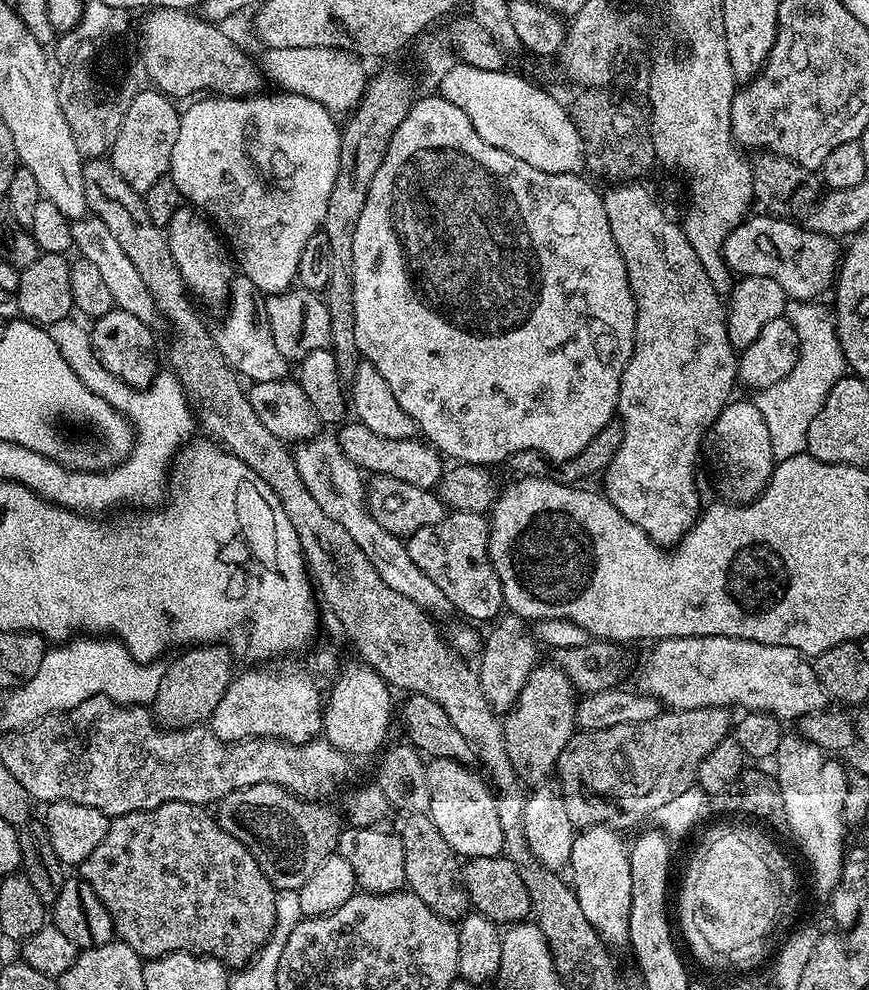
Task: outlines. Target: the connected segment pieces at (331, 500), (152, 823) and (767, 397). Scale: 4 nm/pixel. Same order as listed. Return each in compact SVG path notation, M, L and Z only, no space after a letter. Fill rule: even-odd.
M321 434L297 448L300 449L295 449L294 452L296 465L298 474L302 474L302 482L306 482L306 490L310 490L318 506L322 506L322 510L330 518L334 518L338 526L343 526L350 533L350 538L354 538L354 542L358 542L362 554L370 558L374 570L378 570L382 577L382 582L398 590L398 594L410 598L410 602L429 614L451 613L453 607L450 598L446 598L446 594L442 594L442 590L438 590L438 586L434 586L434 582L430 582L430 578L426 578L426 574L418 570L414 558L410 558L407 543L401 537L390 534L390 530L386 530L368 511L365 473L354 466L350 458L346 458L339 439L332 437L331 440L327 434Z
M175 800L150 810L111 817L106 830L106 838L102 838L102 842L98 842L98 847L91 852L90 858L86 858L78 865L78 876L79 879L90 882L94 894L98 894L98 898L102 898L102 906L106 906L106 910L110 910L110 918L114 922L116 936L144 960L158 960L162 956L169 956L172 952L194 952L201 956L222 958L225 965L232 970L243 968L261 952L276 925L277 889L273 888L266 878L266 874L262 874L258 862L254 860L254 854L250 854L250 850L246 850L246 846L242 846L242 842L238 842L236 836L226 834L226 830L222 830L215 815L203 804Z
M788 300L786 318L798 334L798 362L794 370L782 378L782 382L774 382L774 386L759 389L754 400L770 432L776 462L807 453L810 422L814 422L814 414L822 410L822 402L826 402L832 387L846 374L846 361L842 342L838 338L836 317L829 305L827 308L820 300Z

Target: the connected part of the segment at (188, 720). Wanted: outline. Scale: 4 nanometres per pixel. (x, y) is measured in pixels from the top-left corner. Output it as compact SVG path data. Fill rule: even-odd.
M201 644L181 651L172 665L164 668L164 677L158 686L156 699L150 711L159 727L165 730L191 728L211 721L222 694L234 675L234 657L223 644Z

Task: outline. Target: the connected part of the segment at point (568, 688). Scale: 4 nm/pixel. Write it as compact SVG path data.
M539 663L527 676L526 684L519 692L515 706L505 715L503 719L504 737L506 738L506 754L510 758L511 765L523 781L532 783L532 786L543 783L544 778L551 777L555 771L556 762L561 756L566 742L575 735L576 722L576 701L578 699L575 688L566 678L566 674L555 663Z

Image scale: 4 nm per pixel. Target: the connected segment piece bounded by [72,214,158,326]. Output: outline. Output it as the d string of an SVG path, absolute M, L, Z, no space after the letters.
M91 214L75 221L72 225L72 242L75 251L83 259L94 262L94 266L98 266L102 279L106 281L106 287L110 289L113 305L126 310L126 314L134 314L134 318L142 318L142 322L150 326L155 325L158 313L154 298L150 290L146 290L146 282L142 282L134 262L130 262L130 258L122 251L122 246L114 239L114 234L110 234L106 222L102 222L97 216Z

